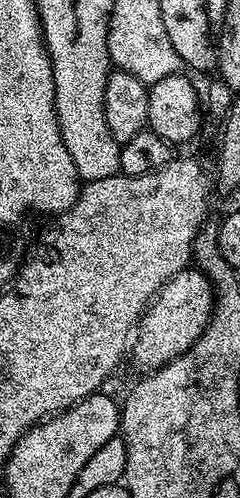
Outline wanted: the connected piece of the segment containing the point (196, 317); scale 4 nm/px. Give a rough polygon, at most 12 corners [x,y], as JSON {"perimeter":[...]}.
{"perimeter":[[213,282],[162,285],[131,343],[142,372],[190,351],[213,318]]}

